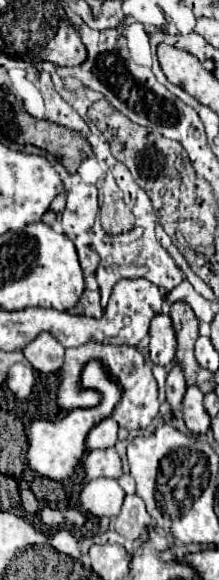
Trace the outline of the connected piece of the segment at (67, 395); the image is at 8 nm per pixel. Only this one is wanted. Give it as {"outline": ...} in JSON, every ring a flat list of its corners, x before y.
{"outline":[[85,343,73,349,65,351,65,363,61,369,61,385,59,385,59,393,57,393,57,403,61,409,71,411,71,391,75,385,79,385,81,381,81,371,83,371,83,363,89,363,91,359,99,359,101,363,105,363,105,367,109,369,109,373,113,375,113,379,121,385,121,401,115,405,113,409,113,419,125,427,125,429,145,429,153,417,159,413,159,399,157,399,157,381,151,373,151,367,145,365,145,357,135,349,135,347,127,347,127,345,103,345,103,343]]}

